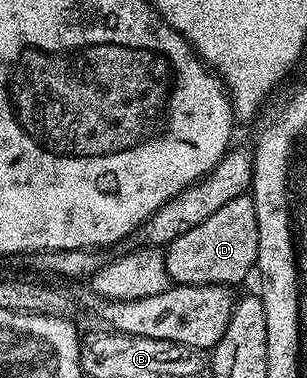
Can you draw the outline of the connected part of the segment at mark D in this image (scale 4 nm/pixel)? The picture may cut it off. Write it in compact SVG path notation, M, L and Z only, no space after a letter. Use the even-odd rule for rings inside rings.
M245 193L226 201L218 213L210 213L202 225L186 229L182 237L167 244L163 252L169 280L186 287L222 283L237 285L248 274L253 274L258 257L258 217L251 194Z

